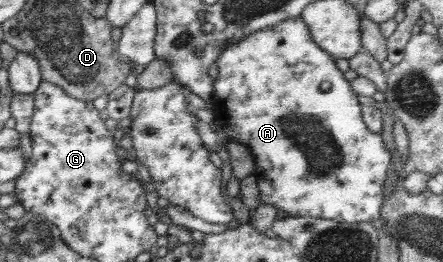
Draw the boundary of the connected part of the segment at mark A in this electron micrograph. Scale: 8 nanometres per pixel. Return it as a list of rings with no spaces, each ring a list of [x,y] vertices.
[[[300,16],[280,21],[272,26],[264,27],[246,34],[244,38],[229,43],[218,56],[218,75],[214,81],[214,91],[210,101],[212,102],[212,114],[209,116],[222,131],[228,135],[229,141],[246,145],[254,155],[253,174],[258,179],[258,192],[261,203],[272,204],[282,211],[288,211],[290,216],[310,216],[320,219],[332,219],[338,223],[373,223],[380,220],[380,207],[384,203],[385,183],[392,161],[390,152],[382,141],[380,134],[370,131],[362,119],[362,106],[358,101],[357,93],[350,86],[350,82],[344,78],[342,71],[336,66],[335,58],[312,40],[310,26]]]

